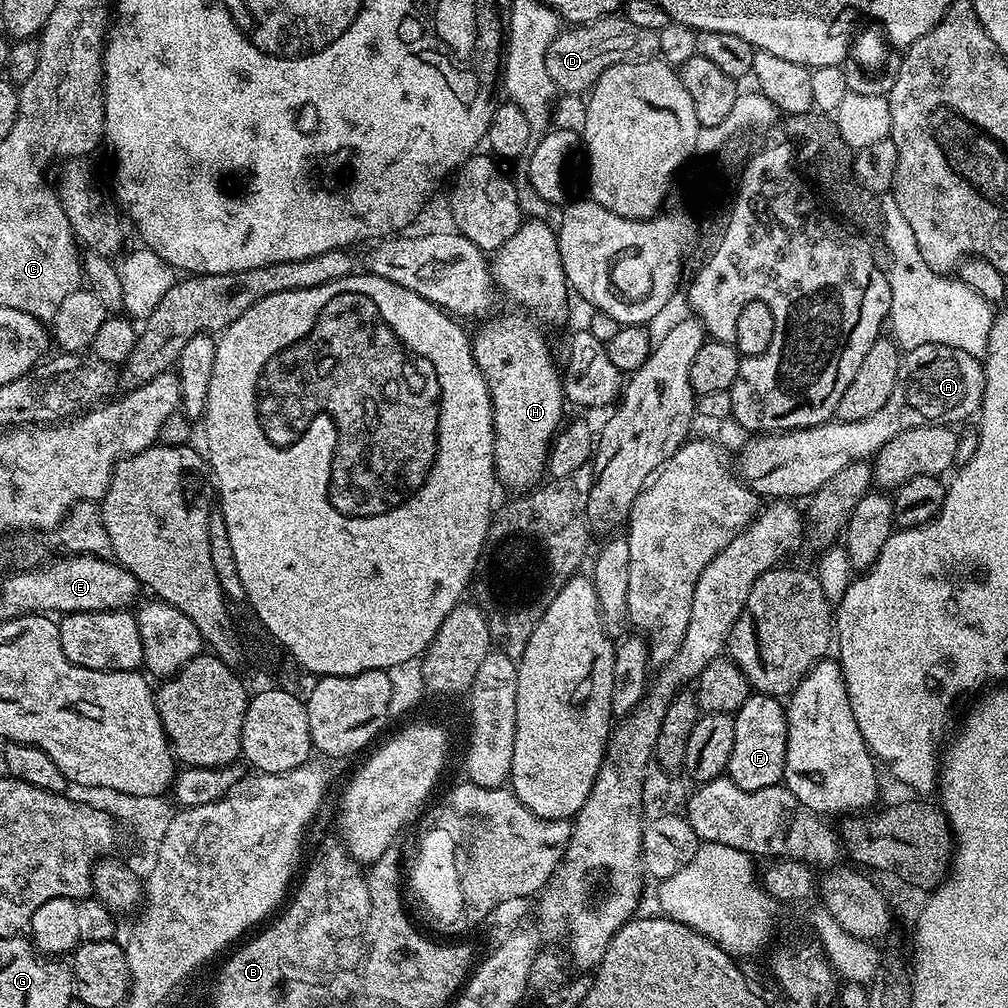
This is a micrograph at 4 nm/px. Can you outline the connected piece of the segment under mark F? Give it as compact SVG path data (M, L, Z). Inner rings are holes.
M749 694L734 715L734 750L730 754L726 776L748 791L762 790L766 786L781 783L788 741L788 713L785 705L775 696Z

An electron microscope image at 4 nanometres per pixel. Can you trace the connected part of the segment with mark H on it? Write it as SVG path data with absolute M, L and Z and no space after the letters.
M525 219L520 228L501 248L496 249L490 260L492 279L499 291L508 300L513 300L520 308L528 312L508 312L497 320L488 318L471 337L472 357L486 378L486 386L492 399L492 418L494 428L494 462L496 478L508 488L532 490L541 483L548 463L548 449L562 428L560 419L566 409L562 372L556 369L556 360L552 357L552 348L540 330L540 324L552 324L560 320L567 310L567 298L570 285L566 270L562 266L562 254L556 241L556 232L543 219Z

